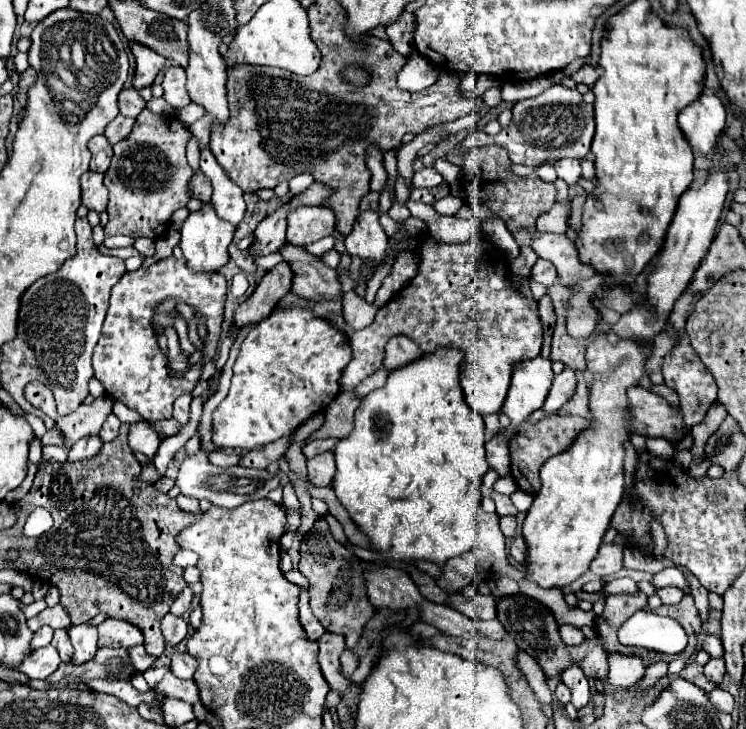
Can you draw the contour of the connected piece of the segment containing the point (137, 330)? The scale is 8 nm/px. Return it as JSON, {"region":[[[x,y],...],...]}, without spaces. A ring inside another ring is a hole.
{"region":[[[168,257],[154,265],[142,265],[138,271],[128,271],[114,287],[110,295],[108,315],[104,319],[100,343],[94,347],[92,367],[94,377],[104,385],[106,393],[136,409],[146,421],[172,417],[172,401],[180,391],[192,393],[202,365],[214,357],[218,339],[220,339],[220,323],[224,315],[226,301],[226,279],[220,273],[194,273],[188,271],[184,259]],[[180,299],[186,301],[196,313],[204,317],[208,337],[206,337],[206,355],[202,363],[188,367],[182,375],[170,375],[169,361],[157,342],[157,335],[152,324],[152,317],[160,301]]]}

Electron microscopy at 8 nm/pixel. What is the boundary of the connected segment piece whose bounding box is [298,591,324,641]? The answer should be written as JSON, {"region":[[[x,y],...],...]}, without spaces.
{"region":[[[302,591],[298,609],[300,609],[300,623],[302,623],[304,631],[306,631],[306,637],[312,639],[312,641],[316,641],[324,633],[324,627],[320,625],[320,621],[312,615],[312,611],[308,607],[308,591]]]}

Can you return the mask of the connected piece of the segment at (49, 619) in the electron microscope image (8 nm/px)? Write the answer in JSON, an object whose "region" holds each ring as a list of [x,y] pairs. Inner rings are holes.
{"region":[[[56,605],[56,607],[48,607],[42,613],[38,613],[36,617],[28,619],[28,629],[32,633],[38,631],[42,625],[48,625],[52,629],[66,629],[70,625],[70,619],[68,619],[68,613],[62,611],[62,605]]]}

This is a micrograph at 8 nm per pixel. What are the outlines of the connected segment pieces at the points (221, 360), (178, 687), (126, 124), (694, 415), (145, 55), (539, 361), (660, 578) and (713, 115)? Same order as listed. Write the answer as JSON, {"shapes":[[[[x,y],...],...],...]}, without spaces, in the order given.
{"shapes":[[[[228,335],[226,339],[224,339],[224,343],[222,343],[222,347],[220,347],[220,355],[218,355],[218,359],[216,359],[216,373],[222,370],[224,367],[224,363],[226,363],[226,359],[228,359],[228,353],[230,353],[230,347],[232,347],[232,337]]],[[[166,673],[164,679],[156,685],[156,689],[162,691],[164,695],[168,695],[168,697],[182,699],[182,701],[186,701],[190,705],[194,705],[194,703],[200,701],[198,699],[198,687],[196,687],[196,683],[192,679],[188,679],[188,681],[178,679],[174,673]]],[[[118,115],[112,123],[108,123],[104,135],[106,135],[106,139],[114,145],[114,143],[118,143],[118,141],[122,141],[122,139],[126,139],[126,137],[130,135],[132,125],[134,125],[134,119],[132,119],[132,117]]],[[[686,337],[664,357],[662,373],[664,373],[664,383],[680,395],[680,413],[682,413],[684,427],[692,429],[696,423],[702,423],[704,415],[710,409],[710,403],[716,401],[718,387],[712,373],[708,371],[708,367],[704,367],[704,363],[700,361],[698,353],[694,351],[694,347],[688,343]]],[[[130,43],[130,49],[136,57],[136,75],[134,75],[134,81],[132,81],[134,89],[152,87],[156,75],[164,67],[166,59],[156,55],[156,51],[152,51],[148,47],[140,47],[138,43]]],[[[536,357],[516,363],[512,371],[510,389],[502,405],[502,413],[510,417],[512,425],[520,425],[530,413],[544,405],[552,385],[552,361]]],[[[664,569],[664,571],[660,571],[658,575],[654,575],[650,583],[652,583],[657,589],[665,586],[682,587],[682,591],[684,591],[686,595],[690,595],[690,587],[688,587],[686,577],[684,577],[684,575],[678,577],[676,571],[670,571],[670,569]]],[[[702,93],[678,115],[678,123],[696,155],[708,155],[714,151],[716,139],[724,129],[724,121],[726,109],[722,101],[708,93]]]]}

